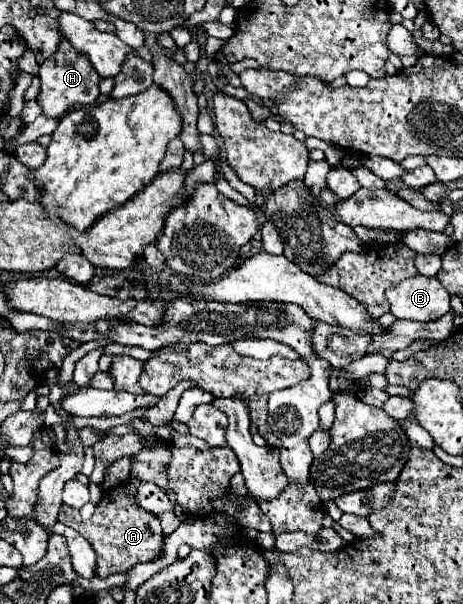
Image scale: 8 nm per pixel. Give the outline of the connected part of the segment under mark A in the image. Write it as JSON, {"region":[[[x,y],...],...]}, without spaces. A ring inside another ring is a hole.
{"region":[[[130,476],[124,484],[116,486],[109,492],[106,491],[95,508],[92,518],[82,520],[78,509],[62,504],[58,512],[58,520],[64,522],[66,526],[74,528],[76,532],[82,534],[96,550],[98,554],[98,568],[96,574],[100,578],[108,578],[110,574],[116,572],[126,572],[132,566],[140,562],[150,562],[160,556],[162,552],[162,528],[160,520],[156,514],[146,512],[138,502],[136,502],[136,488],[142,484],[140,478]],[[124,490],[124,492],[122,492]]]}

